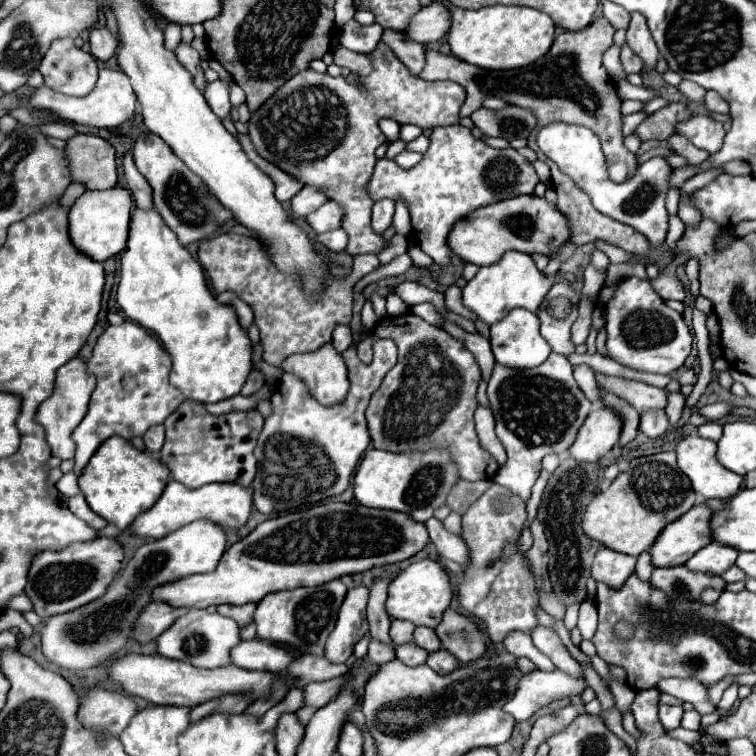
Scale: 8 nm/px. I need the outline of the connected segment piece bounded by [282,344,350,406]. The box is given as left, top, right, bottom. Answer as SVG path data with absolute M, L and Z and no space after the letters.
M332 344L322 346L312 354L296 354L284 360L284 372L290 372L306 384L310 396L314 396L322 406L334 406L344 402L350 380L346 364Z

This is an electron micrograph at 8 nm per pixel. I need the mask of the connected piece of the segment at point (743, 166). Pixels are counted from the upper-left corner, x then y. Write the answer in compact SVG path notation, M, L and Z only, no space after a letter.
M742 160L726 162L726 164L722 164L720 168L726 170L726 172L730 172L730 174L748 174L748 172L750 172L750 166L748 166L746 162L742 162Z

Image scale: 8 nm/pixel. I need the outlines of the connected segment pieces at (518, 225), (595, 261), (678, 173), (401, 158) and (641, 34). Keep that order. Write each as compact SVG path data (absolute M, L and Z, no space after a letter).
M514 196L510 200L502 200L500 204L488 204L476 208L470 216L458 220L458 224L450 230L448 246L452 254L460 260L490 266L500 260L500 256L508 250L518 250L526 254L554 254L560 246L568 242L568 222L566 216L550 206L544 198L538 196Z
M594 250L594 252L590 254L590 264L592 264L594 268L598 268L598 270L606 270L606 268L610 266L610 260L608 260L608 256L606 256L604 252Z
M694 166L694 168L674 168L672 176L670 176L670 186L682 186L682 182L686 182L690 176L702 172L702 166Z
M404 150L404 152L400 152L396 158L394 158L394 162L400 166L400 168L404 168L404 170L408 170L408 168L412 168L412 166L416 166L418 162L420 162L420 154L414 154L414 152L408 152L408 150Z
M638 12L630 14L630 26L626 32L626 44L644 60L644 70L652 70L658 60L658 48L646 26L646 18Z

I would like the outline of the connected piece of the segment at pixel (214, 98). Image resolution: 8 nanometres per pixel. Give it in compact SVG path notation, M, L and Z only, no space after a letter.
M228 80L210 82L210 84L206 86L204 96L206 96L206 102L210 104L210 108L212 108L212 112L214 112L216 116L220 116L220 118L226 118L226 116L228 116L228 112L230 112L230 108L232 108L230 98L228 98L228 96L230 96L230 82L228 82Z

